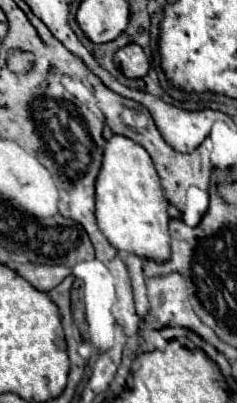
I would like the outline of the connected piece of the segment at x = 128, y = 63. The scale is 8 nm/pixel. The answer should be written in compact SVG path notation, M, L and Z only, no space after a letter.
M128 44L114 54L114 62L126 78L142 78L148 72L148 58L138 44Z

